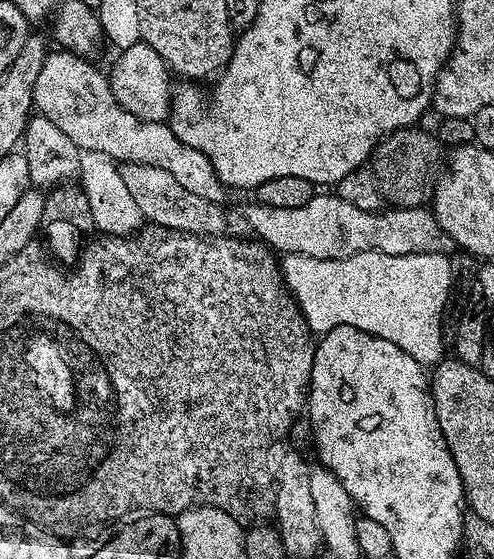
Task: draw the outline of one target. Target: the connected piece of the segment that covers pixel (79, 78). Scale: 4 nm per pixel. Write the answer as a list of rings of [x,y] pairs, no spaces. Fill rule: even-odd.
[[[65,50],[57,51],[51,51],[46,57],[44,66],[40,66],[40,74],[37,75],[34,86],[34,108],[41,115],[56,122],[56,126],[60,126],[60,130],[64,130],[64,134],[68,134],[68,138],[76,142],[78,149],[83,153],[103,152],[116,162],[147,164],[160,170],[168,170],[168,174],[172,174],[172,178],[176,178],[176,182],[180,182],[180,186],[184,186],[184,190],[188,190],[191,194],[197,194],[199,198],[208,198],[208,202],[217,204],[225,201],[228,189],[220,182],[206,155],[180,142],[180,138],[176,138],[176,134],[170,129],[169,123],[148,122],[136,118],[136,114],[128,114],[128,110],[124,110],[124,106],[116,102],[116,94],[112,94],[109,75],[103,69],[101,72],[96,65],[89,64],[91,61],[87,57]]]

